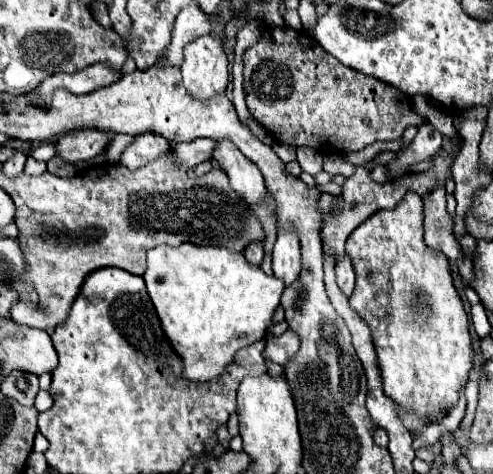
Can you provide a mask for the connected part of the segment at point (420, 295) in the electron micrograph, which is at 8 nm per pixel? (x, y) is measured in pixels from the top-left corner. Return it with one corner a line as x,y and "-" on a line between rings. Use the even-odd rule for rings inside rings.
408,193
396,209
374,213
352,231
346,251
356,269
356,287
350,295
350,305
372,329
374,349
384,377
384,393
396,403
420,413
424,421
432,421
434,417
446,413
450,405
456,405
462,385
472,369
472,343
468,317
454,287
448,259
440,251
428,249
424,243
422,205
422,197

